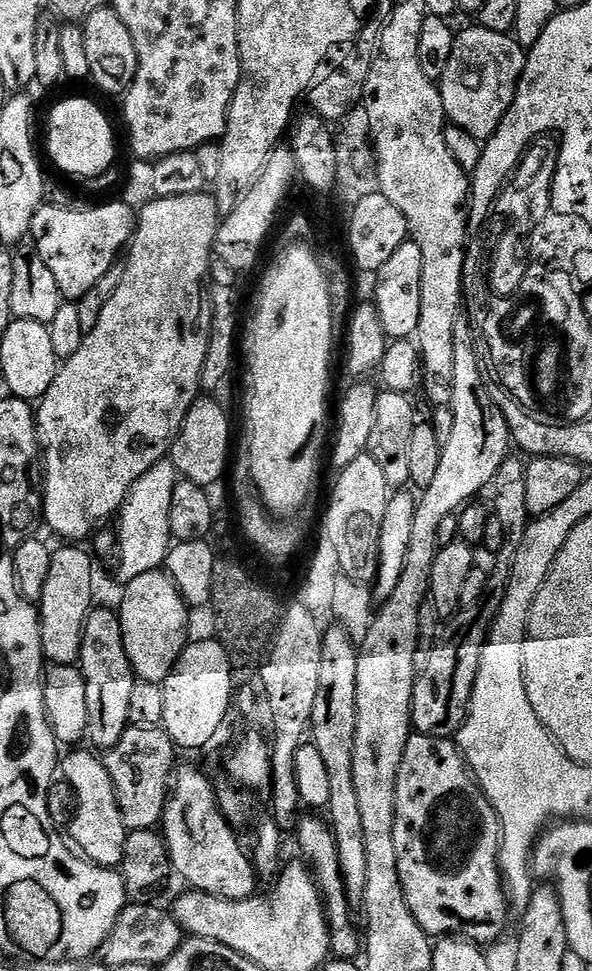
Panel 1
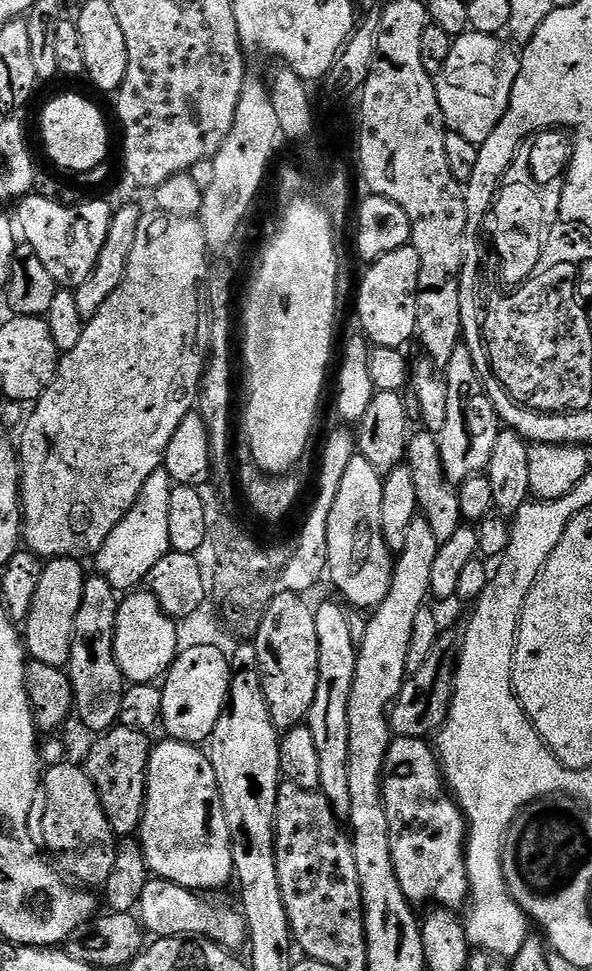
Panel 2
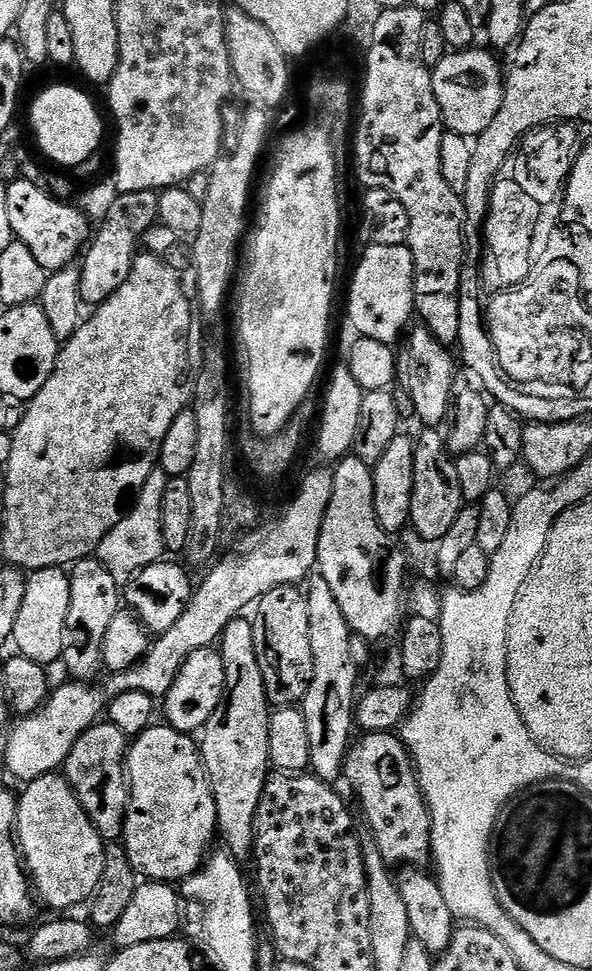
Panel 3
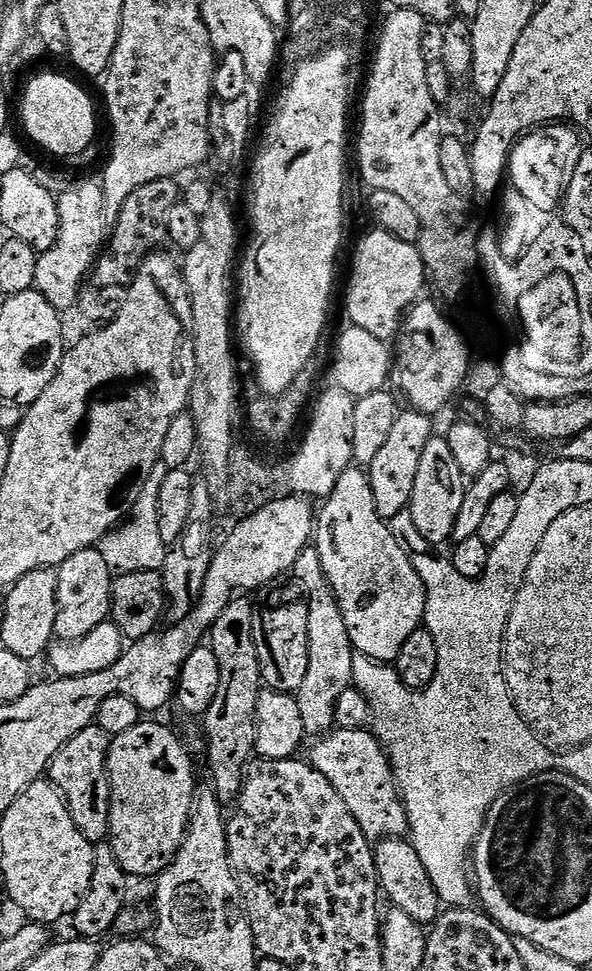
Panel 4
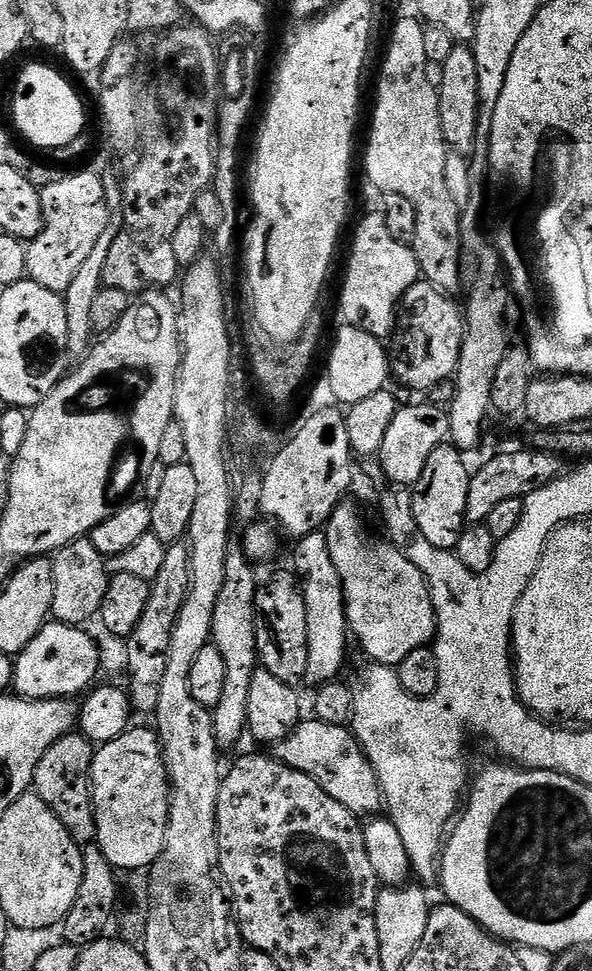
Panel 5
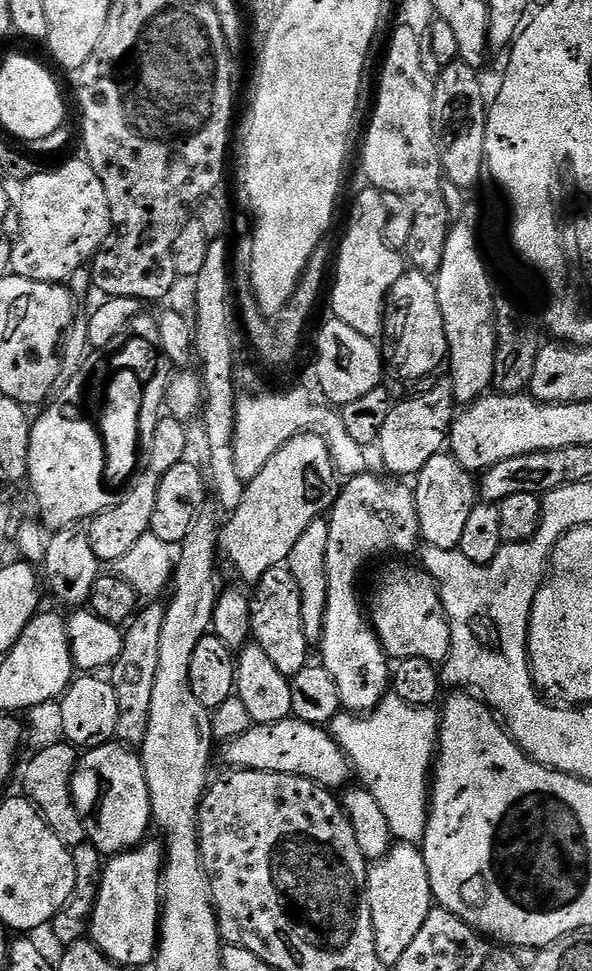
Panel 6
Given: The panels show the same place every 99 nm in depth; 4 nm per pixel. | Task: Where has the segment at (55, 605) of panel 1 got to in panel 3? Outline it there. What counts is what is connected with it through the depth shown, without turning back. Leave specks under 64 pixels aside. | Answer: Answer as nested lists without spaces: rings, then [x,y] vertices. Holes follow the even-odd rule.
[[[63,567],[38,568],[28,576],[26,594],[18,609],[18,622],[14,622],[11,643],[16,644],[19,655],[45,666],[59,661],[64,654],[66,614],[70,614],[70,575]]]

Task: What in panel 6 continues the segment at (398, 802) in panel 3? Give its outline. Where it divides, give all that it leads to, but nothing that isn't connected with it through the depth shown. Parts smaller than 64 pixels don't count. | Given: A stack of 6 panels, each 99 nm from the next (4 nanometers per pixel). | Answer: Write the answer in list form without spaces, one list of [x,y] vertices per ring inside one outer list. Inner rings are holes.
[[[289,718],[282,722],[252,724],[223,745],[225,765],[274,774],[294,774],[329,790],[343,789],[353,779],[354,769],[327,727]]]

